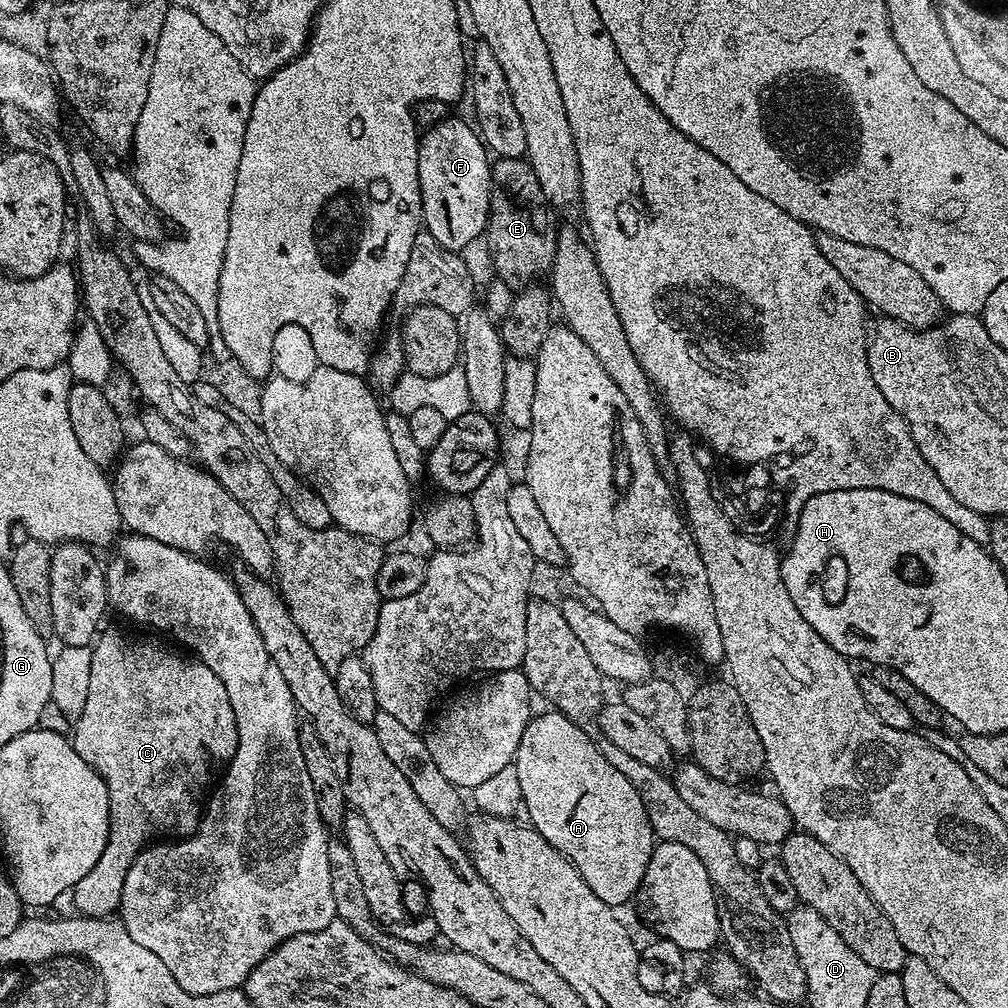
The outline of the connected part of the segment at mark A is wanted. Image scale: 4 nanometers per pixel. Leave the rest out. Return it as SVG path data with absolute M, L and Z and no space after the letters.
M555 710L547 711L541 716L540 713L533 715L522 734L522 742L518 742L514 763L518 770L523 811L528 811L531 827L576 867L586 886L590 886L602 902L613 906L621 906L627 900L629 903L640 889L642 874L646 874L646 862L650 862L654 847L652 827L642 798L638 798L638 790L606 762L597 741L592 741L577 721Z

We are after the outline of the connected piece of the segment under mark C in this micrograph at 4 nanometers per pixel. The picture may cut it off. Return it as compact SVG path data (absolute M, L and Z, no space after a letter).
M105 627L97 635L91 645L90 690L86 697L86 707L82 709L82 718L75 720L70 733L74 750L78 750L82 762L89 764L102 778L102 782L106 782L106 790L108 791L108 837L106 838L106 846L102 850L102 858L98 858L98 862L94 862L94 870L90 870L90 874L86 874L86 878L82 878L82 882L73 886L70 899L72 899L73 906L76 907L73 909L79 915L105 918L111 917L119 909L122 902L122 886L126 886L126 874L138 853L149 847L157 837L187 838L196 833L200 825L202 805L206 800L204 787L208 783L211 785L223 773L228 761L234 758L238 746L238 722L234 718L234 710L230 707L230 698L226 694L226 686L222 686L218 674L214 674L214 670L210 670L210 666L206 666L199 658L193 658L191 655L179 656L178 653L171 652L170 649L163 648L160 644L151 644L148 640L135 640L134 637L127 636L126 633L119 632L116 628L107 628Z

